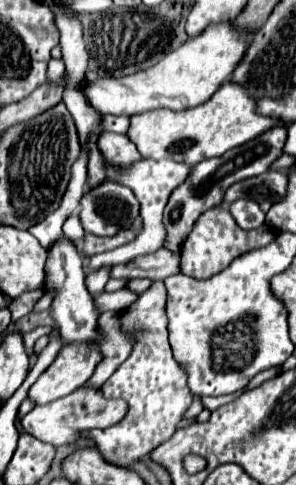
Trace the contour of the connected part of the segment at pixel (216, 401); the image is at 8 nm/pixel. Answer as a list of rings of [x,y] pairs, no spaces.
[[[237,391],[237,393],[233,393],[233,395],[221,395],[221,397],[201,397],[201,403],[203,403],[205,409],[215,411],[219,405],[225,405],[225,403],[229,403],[231,399],[237,399],[241,393],[243,393],[243,391]]]

